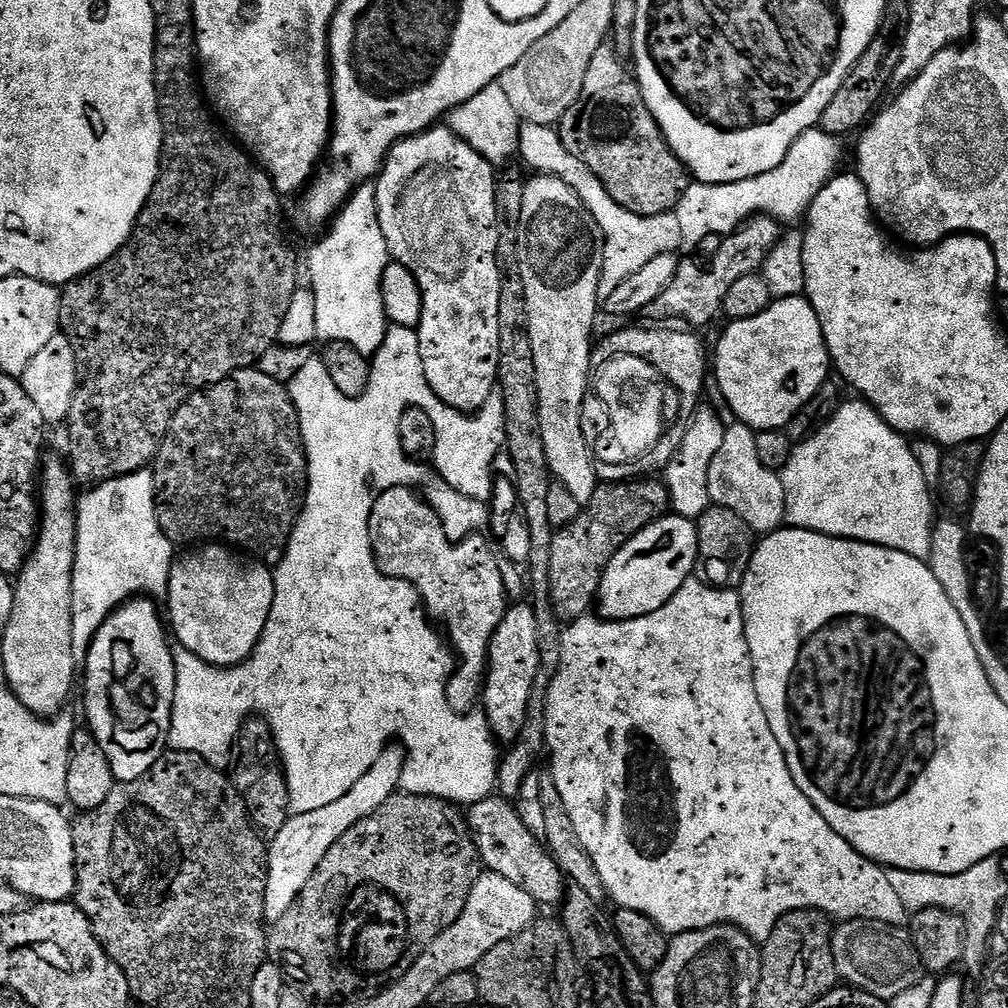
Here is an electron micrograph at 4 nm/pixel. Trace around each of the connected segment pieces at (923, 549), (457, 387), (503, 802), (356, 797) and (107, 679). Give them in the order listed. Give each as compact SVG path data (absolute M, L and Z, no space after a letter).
M852 398L849 404L841 403L821 428L807 440L799 441L779 478L784 491L784 518L793 528L902 550L902 554L910 554L910 558L923 561L927 561L932 552L933 489L918 467L911 443L894 431L863 399Z
M433 126L417 136L408 136L399 140L391 150L388 157L381 164L378 175L375 177L376 201L378 202L378 222L382 228L382 238L386 238L389 257L395 263L406 266L410 274L418 282L422 290L422 318L420 326L416 329L418 346L422 354L422 366L426 370L426 382L446 406L459 412L474 413L483 406L486 398L498 388L498 290L500 289L500 267L498 266L498 214L496 213L496 181L498 172L493 164L478 154L460 136L454 135L447 126Z
M499 794L487 796L482 802L467 809L466 819L481 865L487 871L502 874L502 878L514 882L514 886L522 886L522 890L526 890L526 894L530 894L537 905L559 905L563 901L566 891L564 871L554 862L544 841L534 838L534 834L526 830L526 825L511 799Z
M389 743L387 748L378 754L374 766L338 798L338 802L330 802L330 806L322 806L318 810L310 810L310 814L289 815L286 826L278 830L278 834L271 837L268 849L268 881L266 882L266 902L264 903L264 919L268 922L275 922L294 906L294 902L300 897L300 891L310 882L314 870L318 870L318 862L326 858L326 850L350 830L362 818L374 814L386 798L397 795L400 788L400 779L404 769L405 749L399 743Z
M133 598L120 605L98 630L92 645L88 647L88 658L82 668L87 727L94 734L98 746L106 750L106 758L110 758L110 766L120 782L142 778L142 774L146 774L146 770L150 770L150 766L158 762L158 758L166 751L168 731L172 728L172 703L176 697L176 662L173 649L168 649L169 633L166 631L161 609L159 612L152 604L155 603L148 598Z

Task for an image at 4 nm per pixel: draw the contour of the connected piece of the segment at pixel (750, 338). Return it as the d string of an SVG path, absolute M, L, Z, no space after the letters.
M791 296L785 300L773 299L772 305L762 314L745 320L733 320L716 344L716 380L722 398L726 398L728 411L739 423L748 425L756 432L775 428L787 429L788 423L818 394L824 384L829 383L828 347L822 334L822 322L814 314L814 306L804 296Z

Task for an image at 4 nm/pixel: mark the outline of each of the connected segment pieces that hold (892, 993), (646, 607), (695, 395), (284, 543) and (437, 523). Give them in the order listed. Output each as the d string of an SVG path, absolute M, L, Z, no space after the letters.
M846 920L837 923L832 934L832 953L834 954L836 975L847 987L869 992L880 1000L889 1002L895 1000L898 993L905 992L911 984L916 983L918 973L922 968L916 945L912 942L911 931L907 927L895 928L886 922Z
M665 514L631 536L604 567L598 593L599 615L605 620L633 620L662 610L696 571L698 534L691 519Z
M652 326L656 328L624 328L616 332L612 340L616 344L628 344L626 352L634 358L644 359L650 362L660 371L661 376L669 385L672 384L680 391L680 408L685 414L696 411L705 391L704 384L704 348L695 331L683 330L684 332L671 332L668 326Z
M256 366L243 368L235 372L233 376L227 376L222 382L211 384L209 388L201 388L174 414L164 435L164 441L160 444L154 467L151 469L156 491L156 517L160 523L160 529L164 531L173 545L192 546L195 545L192 544L195 540L223 542L225 545L235 546L259 558L269 566L279 564L281 558L284 557L284 551L288 549L288 539L292 536L296 519L300 517L300 512L304 508L304 499L308 493L308 455L304 449L304 439L300 429L300 411L294 406L287 387L283 383L280 385L272 376L275 375L271 371L261 370Z
M391 488L373 499L370 514L372 552L386 575L410 582L410 586L418 590L425 612L437 625L441 624L439 627L458 661L452 677L448 679L446 698L453 710L467 714L481 703L488 666L488 647L494 630L498 630L504 613L510 607L510 595L503 586L496 562L497 553L492 552L491 546L483 540L485 537L473 534L465 540L454 542L453 537L444 531L440 515L433 510L431 503L425 497L423 500L416 492L419 491L412 488Z

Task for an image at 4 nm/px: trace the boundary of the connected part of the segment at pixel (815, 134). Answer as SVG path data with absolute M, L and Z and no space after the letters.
M817 126L802 133L794 146L790 146L786 158L782 158L782 162L774 170L766 170L766 174L736 183L689 183L686 194L674 209L678 226L681 227L681 247L692 250L707 236L716 235L716 238L722 238L757 215L768 215L782 224L794 222L799 216L801 219L811 206L812 199L837 175L840 144L837 137L826 134Z

